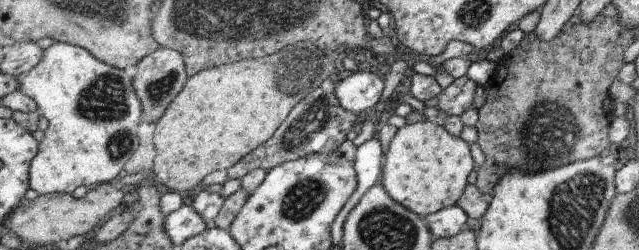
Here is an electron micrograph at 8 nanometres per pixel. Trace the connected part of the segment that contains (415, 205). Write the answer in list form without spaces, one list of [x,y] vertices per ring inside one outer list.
[[[425,120],[409,123],[399,129],[385,153],[381,182],[393,200],[424,218],[457,205],[476,167],[471,146],[465,140],[453,136],[447,128]]]

